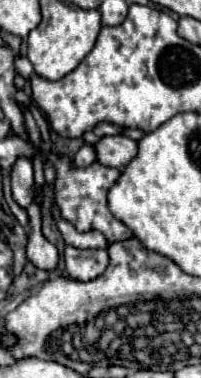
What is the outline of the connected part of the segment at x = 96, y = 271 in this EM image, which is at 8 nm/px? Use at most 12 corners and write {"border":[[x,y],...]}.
{"border":[[64,250],[70,278],[98,278],[108,266],[106,250]]}

